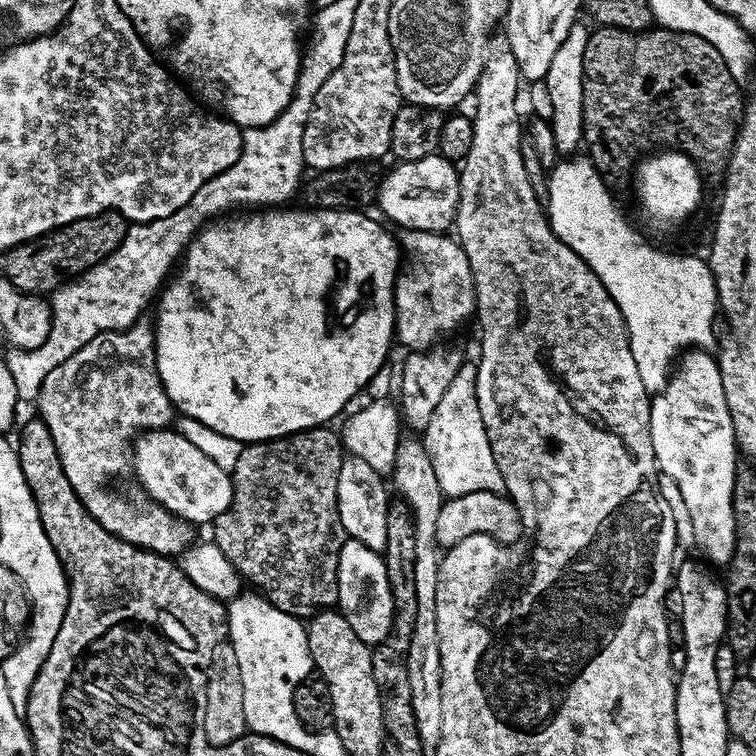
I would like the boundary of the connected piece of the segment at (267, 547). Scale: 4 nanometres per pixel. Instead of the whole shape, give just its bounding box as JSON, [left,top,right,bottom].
[211,426,346,618]

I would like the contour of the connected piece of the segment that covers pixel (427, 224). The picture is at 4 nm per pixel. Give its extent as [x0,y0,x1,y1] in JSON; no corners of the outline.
[378,154,460,233]

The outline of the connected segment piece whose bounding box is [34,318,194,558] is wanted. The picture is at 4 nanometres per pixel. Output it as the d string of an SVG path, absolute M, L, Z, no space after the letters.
M141 318L120 332L103 332L90 338L90 342L82 346L82 350L70 354L66 362L54 366L54 370L46 374L46 382L42 382L40 395L36 397L34 404L35 407L40 407L38 416L49 428L54 438L54 446L58 446L58 458L62 458L62 470L66 470L66 478L70 478L74 494L78 494L82 506L86 506L90 518L94 518L98 526L110 530L110 534L114 534L122 542L171 558L193 543L193 529L185 521L159 506L139 508L134 501L119 496L108 485L111 476L129 471L130 453L134 447L132 428L136 428L135 430L167 428L174 420L172 399L166 394L158 374L156 330L151 319Z

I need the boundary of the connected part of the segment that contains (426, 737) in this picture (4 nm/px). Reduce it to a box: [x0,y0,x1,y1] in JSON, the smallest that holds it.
[391,434,445,753]

